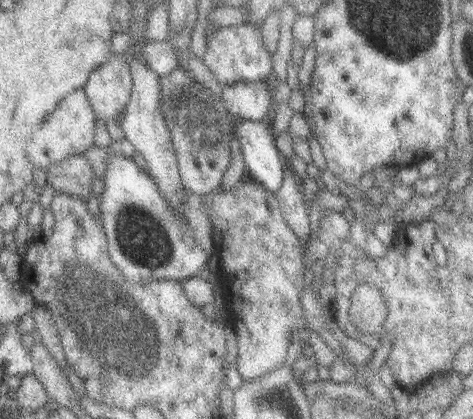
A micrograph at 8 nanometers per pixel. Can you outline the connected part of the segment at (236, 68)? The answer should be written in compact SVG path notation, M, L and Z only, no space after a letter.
M243 23L222 27L206 34L205 50L200 58L219 85L271 80L271 56L265 51L261 41L260 28L253 25Z

